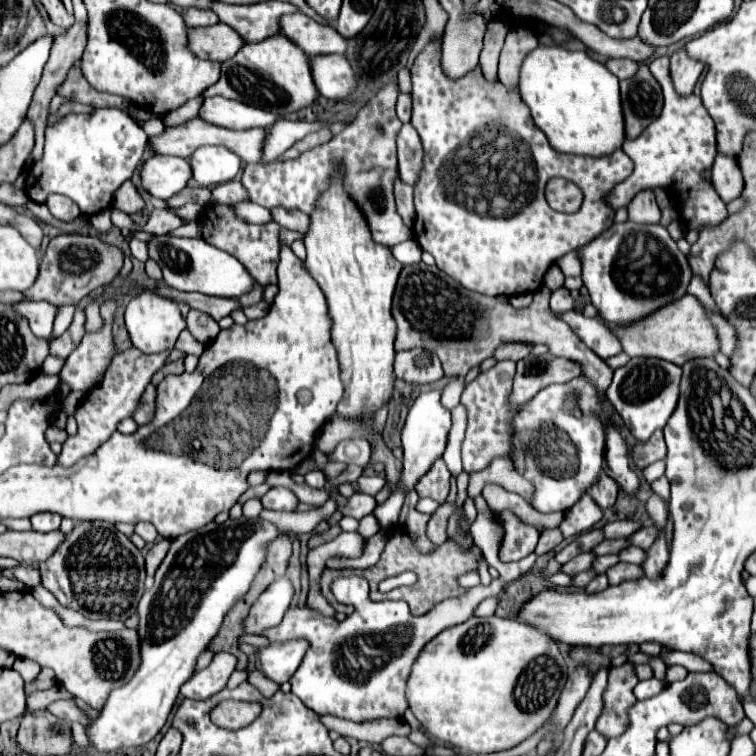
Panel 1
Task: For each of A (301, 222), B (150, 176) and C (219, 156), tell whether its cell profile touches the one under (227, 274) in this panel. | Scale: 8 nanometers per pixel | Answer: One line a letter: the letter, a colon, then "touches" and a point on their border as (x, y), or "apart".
A: apart
B: apart
C: apart

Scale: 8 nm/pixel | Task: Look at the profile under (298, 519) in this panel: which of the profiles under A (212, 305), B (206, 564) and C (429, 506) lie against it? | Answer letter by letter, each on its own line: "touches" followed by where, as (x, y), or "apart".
A: apart
B: touches (276, 526)
C: apart

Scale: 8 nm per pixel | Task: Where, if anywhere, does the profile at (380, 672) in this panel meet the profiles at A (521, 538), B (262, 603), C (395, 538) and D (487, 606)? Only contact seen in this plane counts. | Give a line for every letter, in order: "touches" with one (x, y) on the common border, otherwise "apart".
A: touches (521, 558)
B: touches (275, 625)
C: touches (409, 606)
D: touches (480, 602)

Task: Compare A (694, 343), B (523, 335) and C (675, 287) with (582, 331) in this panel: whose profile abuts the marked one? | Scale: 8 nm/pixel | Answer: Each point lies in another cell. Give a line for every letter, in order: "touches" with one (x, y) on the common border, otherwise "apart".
A: touches (619, 341)
B: touches (578, 337)
C: touches (604, 322)

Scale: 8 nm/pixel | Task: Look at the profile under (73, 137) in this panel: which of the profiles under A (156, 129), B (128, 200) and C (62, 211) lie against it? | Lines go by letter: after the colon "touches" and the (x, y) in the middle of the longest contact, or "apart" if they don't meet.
A: touches (142, 128)
B: touches (118, 189)
C: touches (67, 197)

